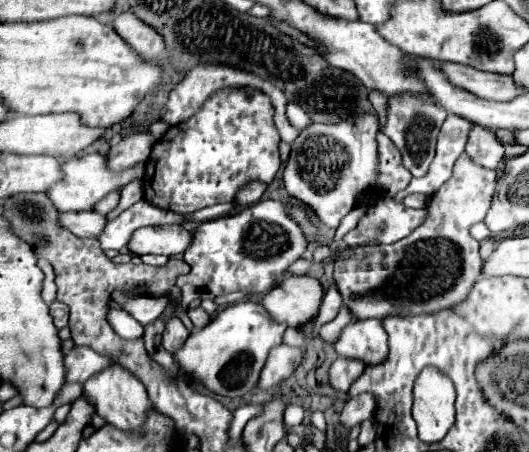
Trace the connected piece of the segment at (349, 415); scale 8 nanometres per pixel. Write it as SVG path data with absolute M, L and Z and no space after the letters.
M369 392L359 394L355 398L351 398L347 402L347 406L341 412L341 426L351 430L355 424L373 418L375 412L375 396L371 396Z

